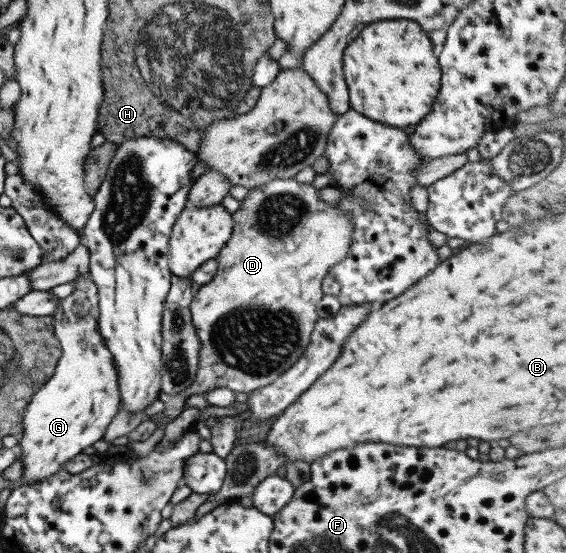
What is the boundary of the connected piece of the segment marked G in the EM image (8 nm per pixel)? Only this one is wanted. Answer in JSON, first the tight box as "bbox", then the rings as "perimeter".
{"bbox":[17,273,121,484],"perimeter":[[[82,273],[73,283],[74,291],[58,301],[57,310],[51,315],[53,337],[59,343],[61,355],[52,377],[30,397],[23,412],[23,430],[18,436],[17,446],[21,449],[23,461],[23,473],[20,478],[26,479],[27,484],[41,481],[56,471],[63,470],[65,461],[81,453],[85,447],[91,447],[93,443],[101,440],[114,414],[121,409],[117,371],[112,355],[107,346],[103,345],[103,339],[98,333],[98,298],[95,284],[90,279],[89,273]]]}

